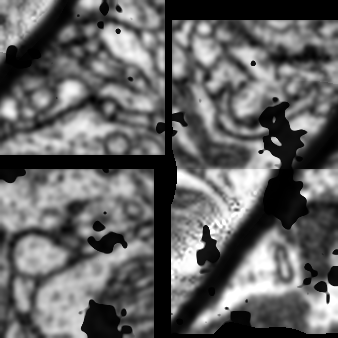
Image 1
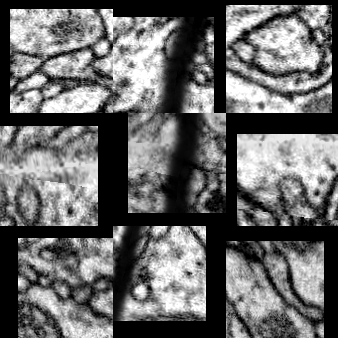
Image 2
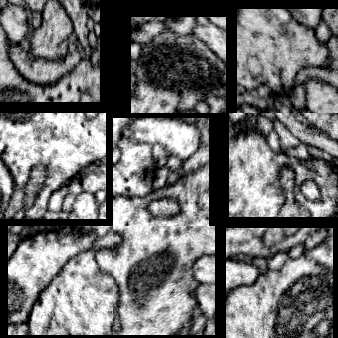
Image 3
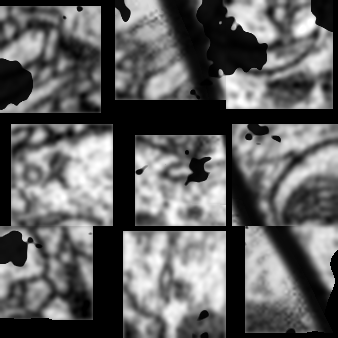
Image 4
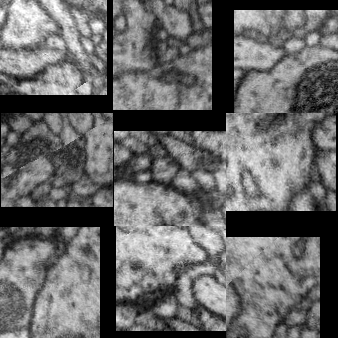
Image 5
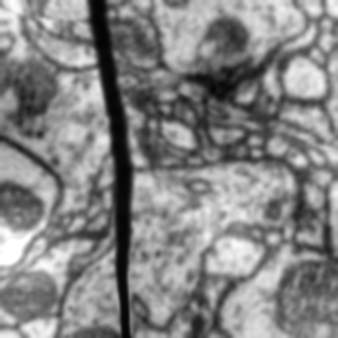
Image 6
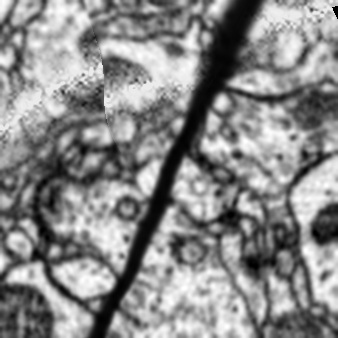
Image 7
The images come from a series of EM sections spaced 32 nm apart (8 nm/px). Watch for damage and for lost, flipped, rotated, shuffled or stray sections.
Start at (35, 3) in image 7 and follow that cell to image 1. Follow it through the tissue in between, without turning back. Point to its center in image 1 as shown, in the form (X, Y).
(136, 12)

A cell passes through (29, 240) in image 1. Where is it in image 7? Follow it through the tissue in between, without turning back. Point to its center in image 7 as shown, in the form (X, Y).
(83, 278)

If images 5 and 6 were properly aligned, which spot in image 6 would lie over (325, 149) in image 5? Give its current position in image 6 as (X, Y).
(208, 275)

